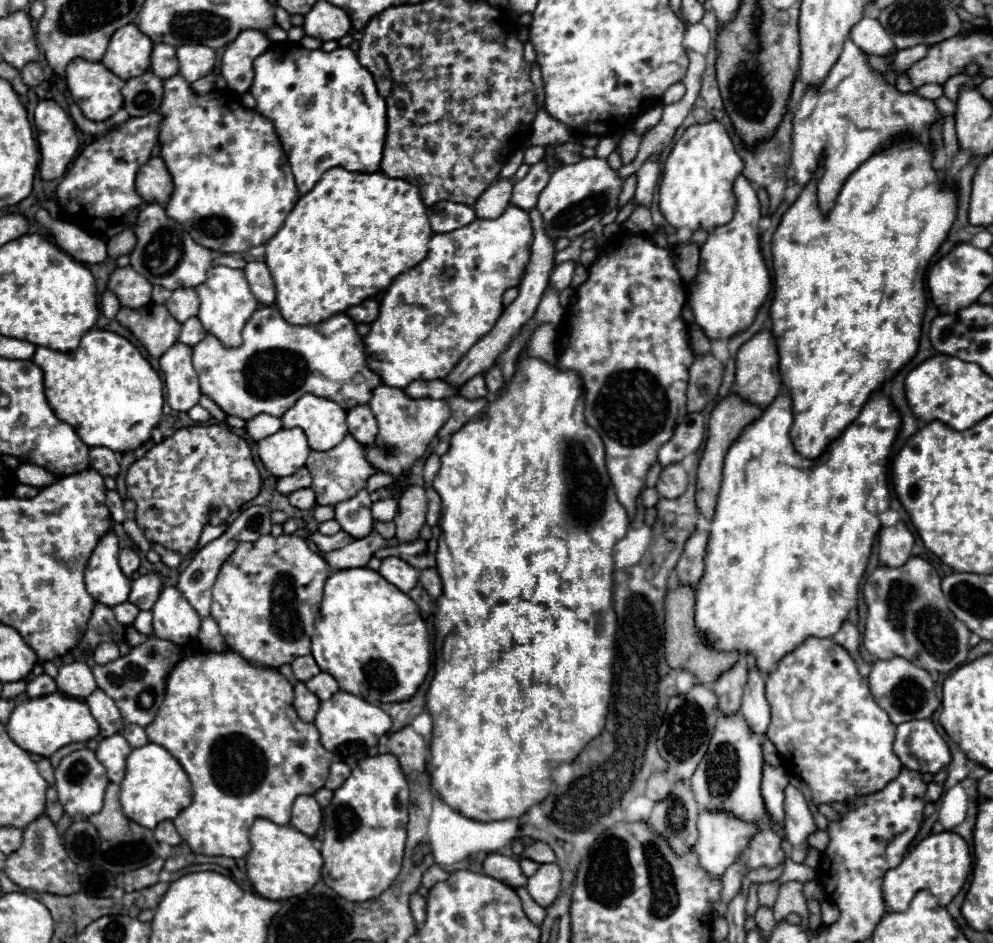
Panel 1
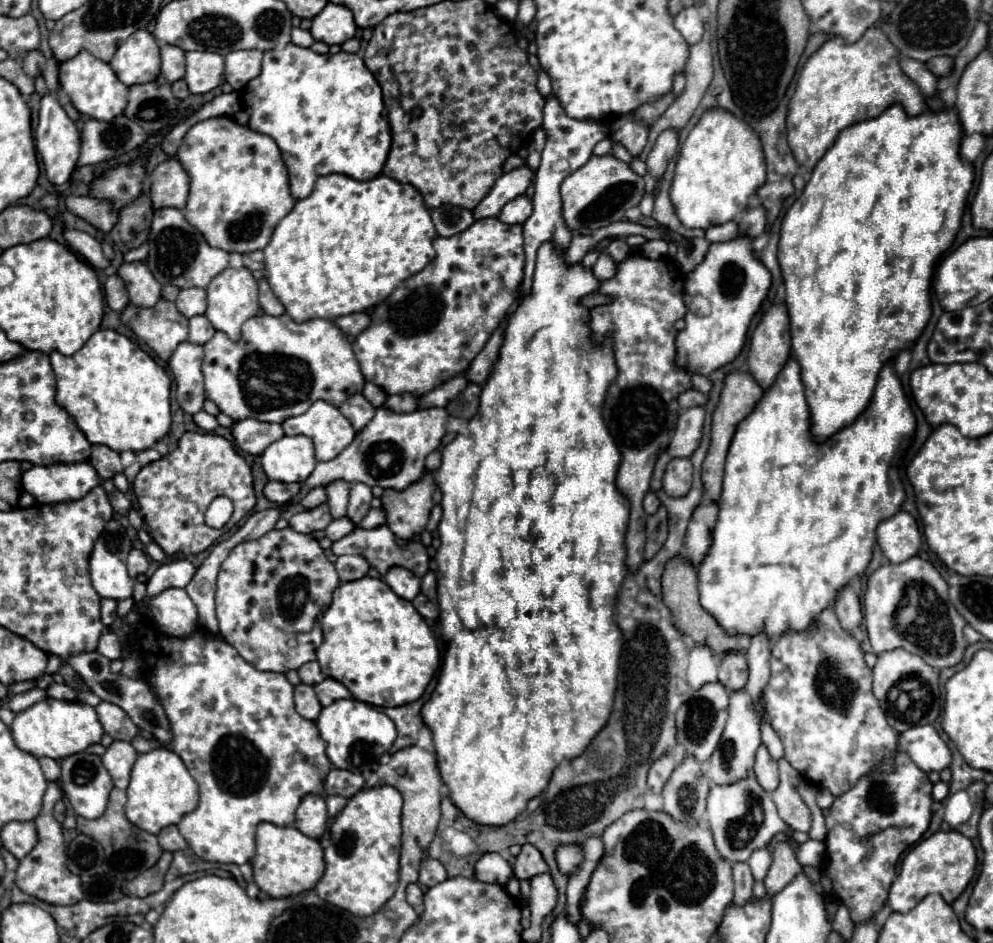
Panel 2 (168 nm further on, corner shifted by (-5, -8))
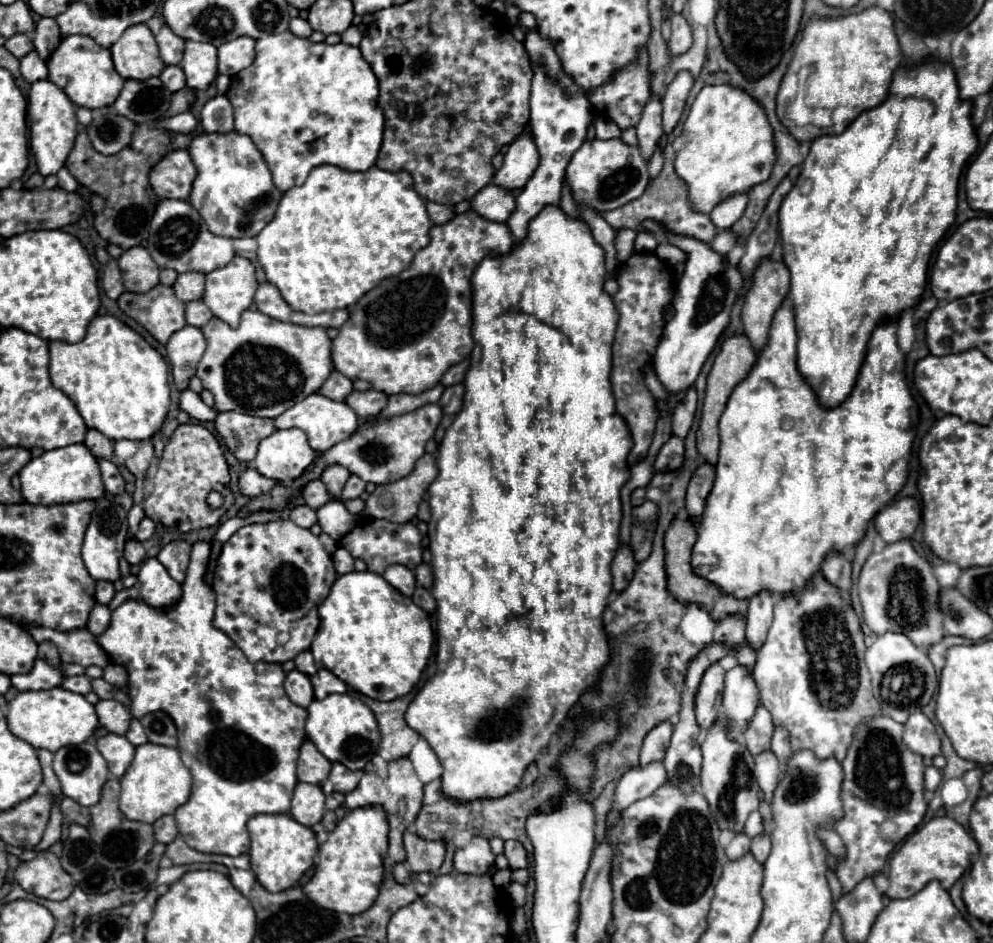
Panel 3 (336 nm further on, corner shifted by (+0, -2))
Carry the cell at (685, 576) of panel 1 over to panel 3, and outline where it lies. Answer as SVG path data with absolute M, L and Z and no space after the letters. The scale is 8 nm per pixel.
M703 462L691 476L689 488L687 488L687 514L689 518L701 518L701 512L705 508L705 498L709 496L709 490L713 488L715 468L709 462Z

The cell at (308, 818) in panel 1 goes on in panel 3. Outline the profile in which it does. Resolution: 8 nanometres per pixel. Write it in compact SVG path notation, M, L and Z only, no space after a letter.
M299 782L295 786L289 814L305 826L315 826L317 822L321 822L325 814L325 794L321 786Z

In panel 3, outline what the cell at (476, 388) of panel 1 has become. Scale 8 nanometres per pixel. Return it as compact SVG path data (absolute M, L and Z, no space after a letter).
M457 384L457 386L449 386L449 388L445 388L445 392L443 392L441 400L439 400L441 410L447 412L447 414L457 414L457 412L461 410L463 394L465 394L463 384Z

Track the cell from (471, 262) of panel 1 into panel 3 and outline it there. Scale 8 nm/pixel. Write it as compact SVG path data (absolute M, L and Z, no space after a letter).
M473 210L457 214L447 224L433 226L431 242L419 250L409 266L409 278L393 278L383 280L371 292L367 292L349 314L349 320L339 328L337 338L331 346L333 366L347 376L349 380L365 380L375 390L391 396L391 394L421 394L433 388L441 376L453 364L465 360L475 342L471 338L471 276L473 270L485 256L507 254L513 248L513 238L505 224L491 222L475 214Z

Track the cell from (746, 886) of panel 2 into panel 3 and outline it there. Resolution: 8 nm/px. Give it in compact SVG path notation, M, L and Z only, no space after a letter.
M737 832L725 850L727 858L741 858L741 854L745 854L749 850L749 842L751 842L751 838L745 832Z

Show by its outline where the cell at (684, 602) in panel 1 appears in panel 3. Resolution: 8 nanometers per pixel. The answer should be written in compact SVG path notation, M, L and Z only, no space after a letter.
M677 516L667 534L665 534L665 568L667 568L667 586L669 586L669 592L681 600L681 602L697 602L701 604L715 620L721 618L721 614L733 614L733 610L741 610L741 614L745 614L747 610L747 604L749 600L745 598L735 598L735 596L729 596L729 594L721 594L721 590L711 584L709 580L697 576L691 568L691 548L697 540L697 526L695 522L689 518L689 516Z

